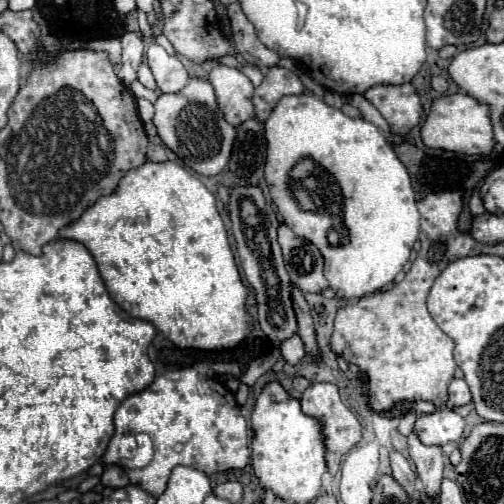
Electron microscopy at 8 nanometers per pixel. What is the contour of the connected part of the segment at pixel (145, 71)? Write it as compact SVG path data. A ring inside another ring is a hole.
M142 63L140 71L138 71L138 81L140 81L146 89L150 89L150 91L154 91L154 89L156 89L156 83L154 83L152 71L150 71L150 67L148 67L146 63Z

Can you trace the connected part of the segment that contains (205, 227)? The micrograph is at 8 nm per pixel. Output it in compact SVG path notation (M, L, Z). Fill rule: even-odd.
M148 161L128 171L112 195L98 199L78 221L64 227L58 237L82 243L92 253L104 285L118 307L134 319L150 321L176 347L214 351L236 347L246 339L250 331L250 319L244 309L248 289L240 281L216 199L182 165L174 161Z

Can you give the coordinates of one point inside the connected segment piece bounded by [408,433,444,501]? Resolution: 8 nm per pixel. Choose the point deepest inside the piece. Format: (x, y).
(429, 461)

